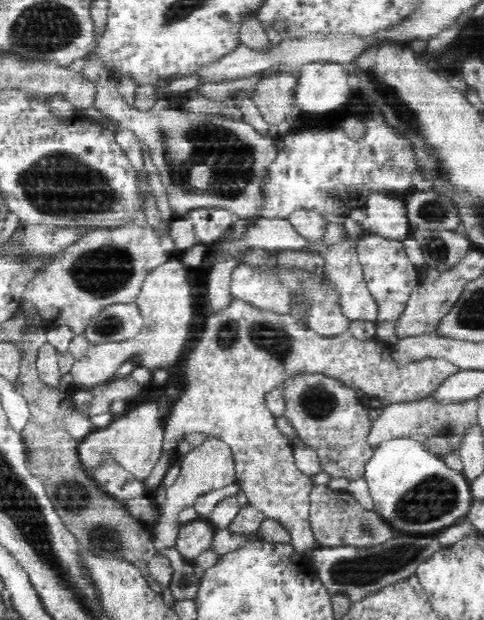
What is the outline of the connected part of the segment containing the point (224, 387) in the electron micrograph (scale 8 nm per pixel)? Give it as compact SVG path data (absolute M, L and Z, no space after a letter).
M233 301L233 305L229 306L225 313L206 321L203 336L195 341L183 357L187 386L169 412L164 429L165 453L162 454L150 477L142 482L151 489L162 485L163 477L170 467L169 456L189 433L199 432L207 436L217 436L233 450L239 491L250 501L250 505L265 518L279 521L291 534L293 547L297 551L303 553L308 548L316 547L309 523L310 493L315 485L312 478L305 475L296 464L292 440L285 437L276 426L276 415L267 407L266 397L268 393L283 389L289 381L297 377L329 377L339 381L345 388L353 390L368 409L379 409L383 405L414 402L432 395L449 377L455 376L460 371L443 358L425 357L409 359L403 363L396 359L394 352L394 346L381 342L376 336L358 339L349 331L337 337L319 336L290 314L278 315L271 311L256 309L243 301Z

